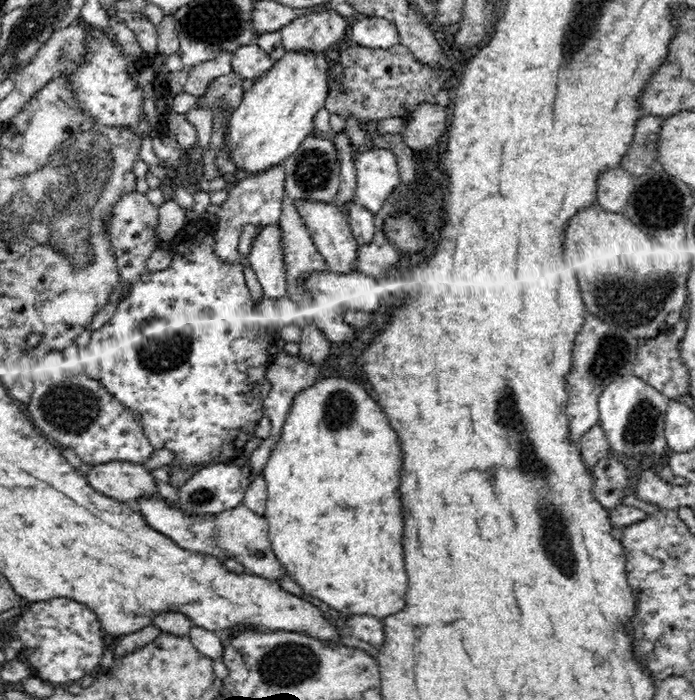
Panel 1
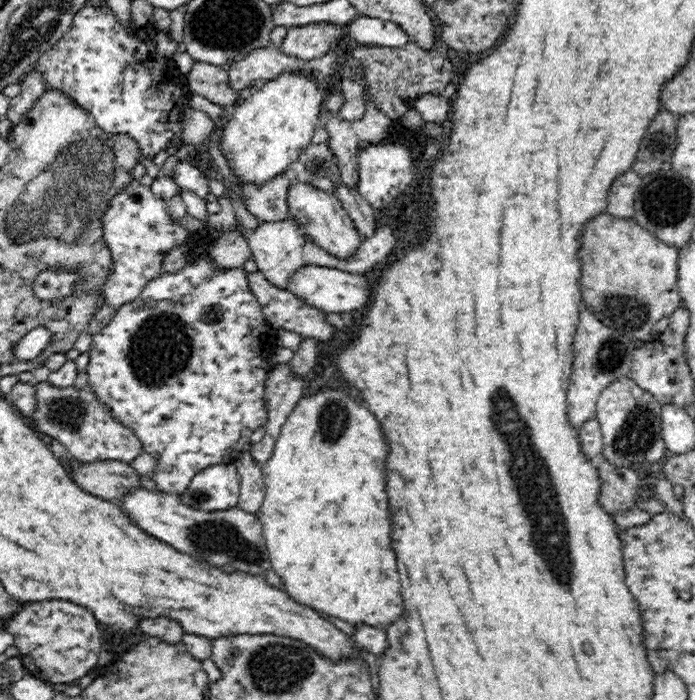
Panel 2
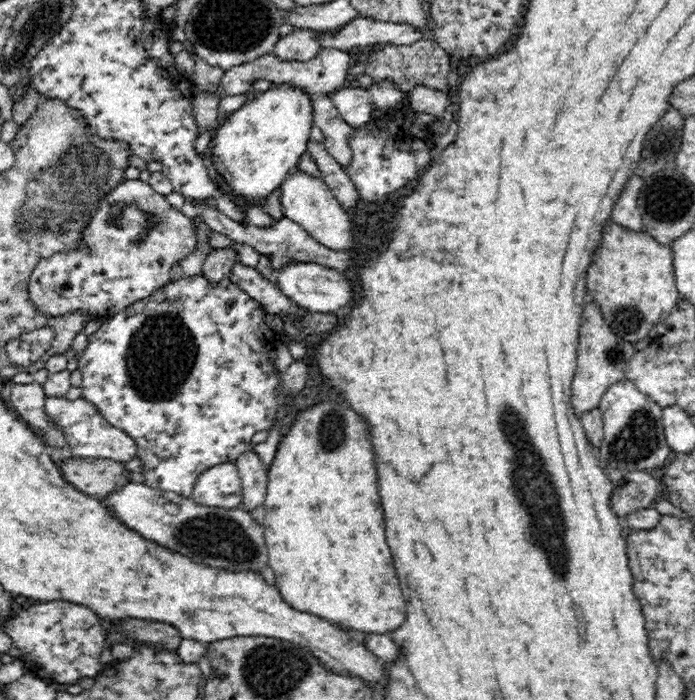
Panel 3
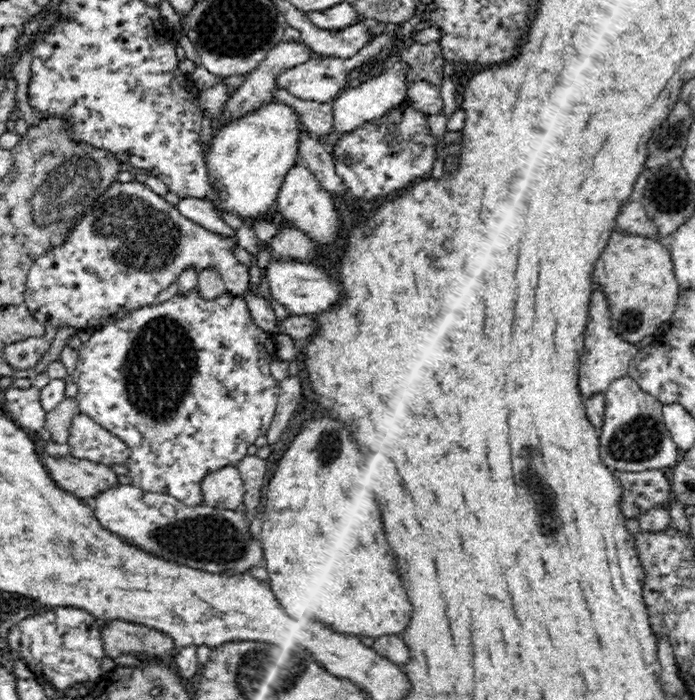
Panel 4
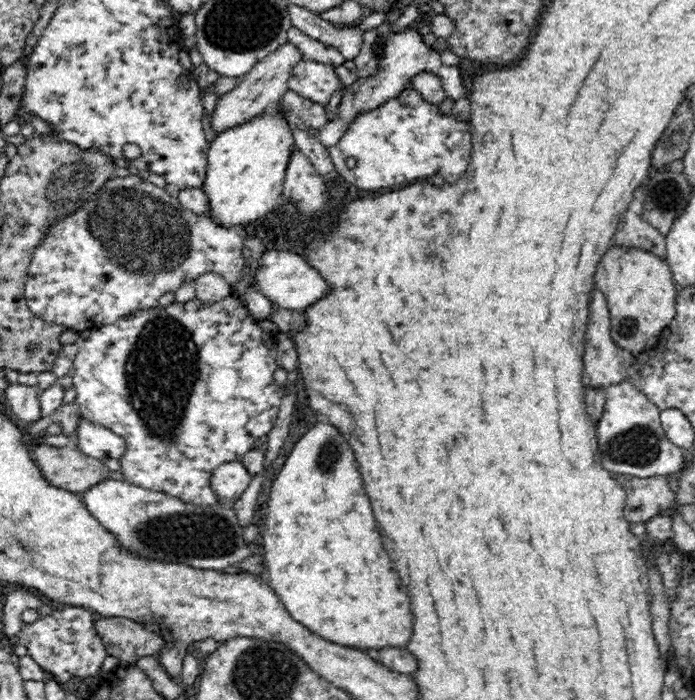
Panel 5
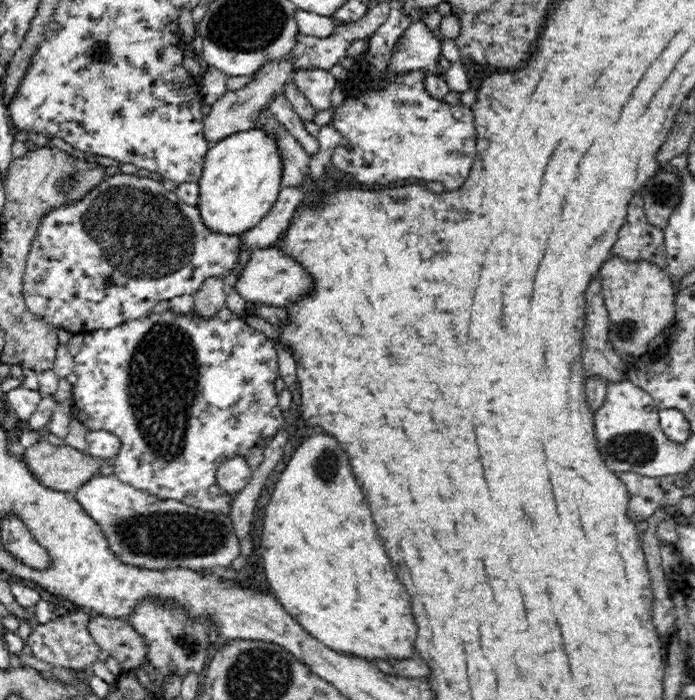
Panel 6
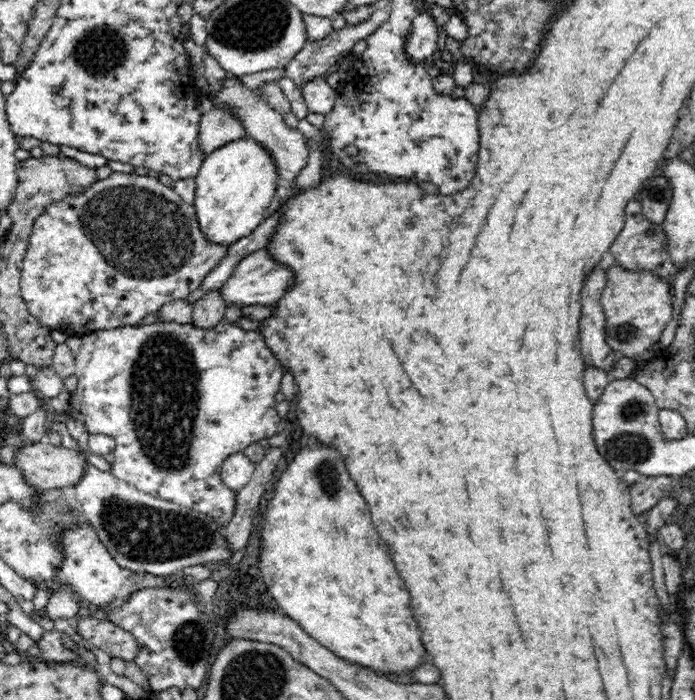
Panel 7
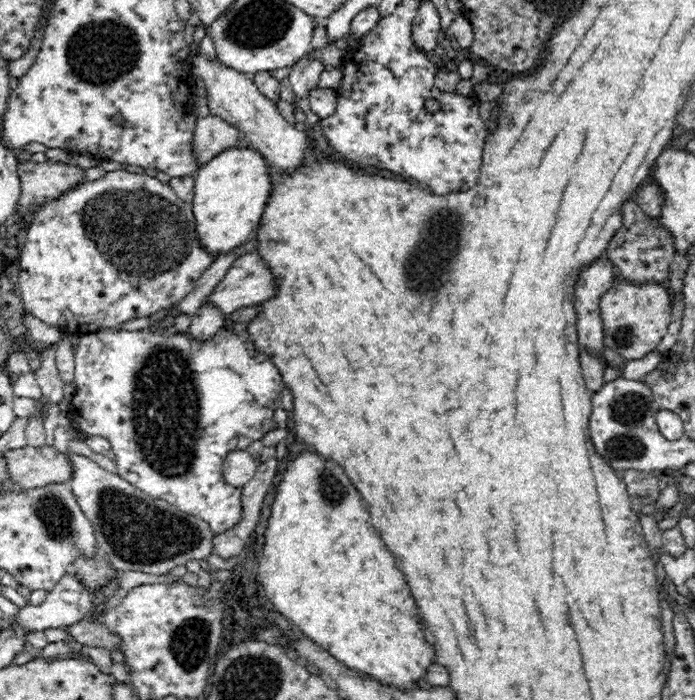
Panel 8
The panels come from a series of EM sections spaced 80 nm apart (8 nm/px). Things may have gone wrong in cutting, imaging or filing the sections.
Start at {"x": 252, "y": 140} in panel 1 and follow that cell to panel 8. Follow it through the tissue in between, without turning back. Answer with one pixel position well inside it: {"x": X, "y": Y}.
{"x": 231, "y": 192}

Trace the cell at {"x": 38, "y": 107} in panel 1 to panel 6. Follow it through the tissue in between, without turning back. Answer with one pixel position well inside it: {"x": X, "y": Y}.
{"x": 45, "y": 179}

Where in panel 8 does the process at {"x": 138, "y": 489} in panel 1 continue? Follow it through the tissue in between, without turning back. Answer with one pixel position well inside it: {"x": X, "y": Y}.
{"x": 27, "y": 468}

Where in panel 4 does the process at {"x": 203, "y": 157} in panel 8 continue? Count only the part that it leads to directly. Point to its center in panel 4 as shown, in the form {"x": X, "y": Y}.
{"x": 259, "y": 86}

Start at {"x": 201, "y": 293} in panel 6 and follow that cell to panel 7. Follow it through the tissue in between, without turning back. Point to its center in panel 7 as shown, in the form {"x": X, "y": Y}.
{"x": 207, "y": 314}

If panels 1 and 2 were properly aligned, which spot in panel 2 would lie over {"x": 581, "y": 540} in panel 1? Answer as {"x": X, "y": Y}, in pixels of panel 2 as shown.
{"x": 576, "y": 541}

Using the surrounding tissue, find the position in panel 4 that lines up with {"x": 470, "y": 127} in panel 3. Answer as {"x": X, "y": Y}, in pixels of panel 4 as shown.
{"x": 468, "y": 131}

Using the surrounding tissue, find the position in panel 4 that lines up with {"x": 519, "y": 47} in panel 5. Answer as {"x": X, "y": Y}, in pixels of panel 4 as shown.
{"x": 517, "y": 51}

